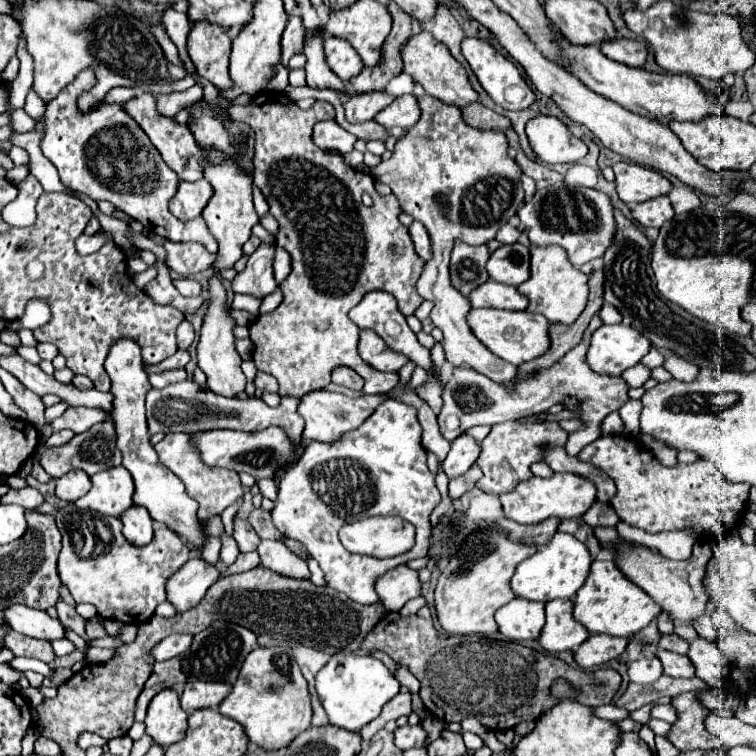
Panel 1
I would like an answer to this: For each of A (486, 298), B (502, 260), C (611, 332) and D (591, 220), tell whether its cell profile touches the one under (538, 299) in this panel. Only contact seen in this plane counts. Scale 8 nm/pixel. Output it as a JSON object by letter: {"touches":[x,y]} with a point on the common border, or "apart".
{"A":{"touches":[524,295]},"B":{"touches":[530,266]},"C":"apart","D":{"touches":[559,246]}}

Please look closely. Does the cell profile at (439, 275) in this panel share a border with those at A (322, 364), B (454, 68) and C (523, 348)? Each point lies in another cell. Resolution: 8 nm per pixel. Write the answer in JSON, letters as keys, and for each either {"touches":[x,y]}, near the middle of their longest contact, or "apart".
{"A":{"touches":[417,281]},"B":{"touches":[443,101]},"C":{"touches":[484,344]}}

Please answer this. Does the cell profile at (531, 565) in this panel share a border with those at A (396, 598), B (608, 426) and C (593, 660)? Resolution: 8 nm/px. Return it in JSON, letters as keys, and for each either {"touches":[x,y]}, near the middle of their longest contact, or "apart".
{"A":"apart","B":"apart","C":"apart"}

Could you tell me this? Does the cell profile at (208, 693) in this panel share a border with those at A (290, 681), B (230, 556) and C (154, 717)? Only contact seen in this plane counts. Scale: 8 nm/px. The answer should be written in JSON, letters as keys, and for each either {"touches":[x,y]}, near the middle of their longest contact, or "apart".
{"A":{"touches":[225,697]},"B":"apart","C":{"touches":[181,706]}}

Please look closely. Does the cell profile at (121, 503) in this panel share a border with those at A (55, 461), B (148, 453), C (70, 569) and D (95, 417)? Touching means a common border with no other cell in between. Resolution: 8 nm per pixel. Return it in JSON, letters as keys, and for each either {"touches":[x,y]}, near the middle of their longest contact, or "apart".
{"A":{"touches":[105,470]},"B":{"touches":[132,481]},"C":{"touches":[95,510]},"D":"apart"}

